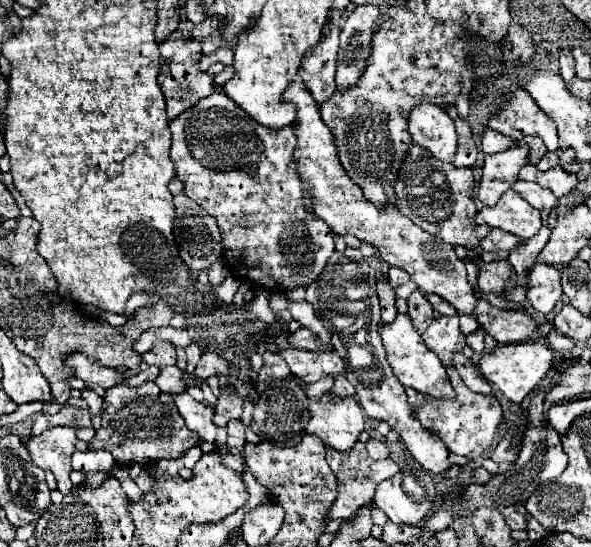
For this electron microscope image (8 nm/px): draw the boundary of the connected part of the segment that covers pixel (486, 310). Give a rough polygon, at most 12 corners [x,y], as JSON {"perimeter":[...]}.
{"perimeter":[[480,300],[474,316],[500,344],[542,340],[524,312]]}

